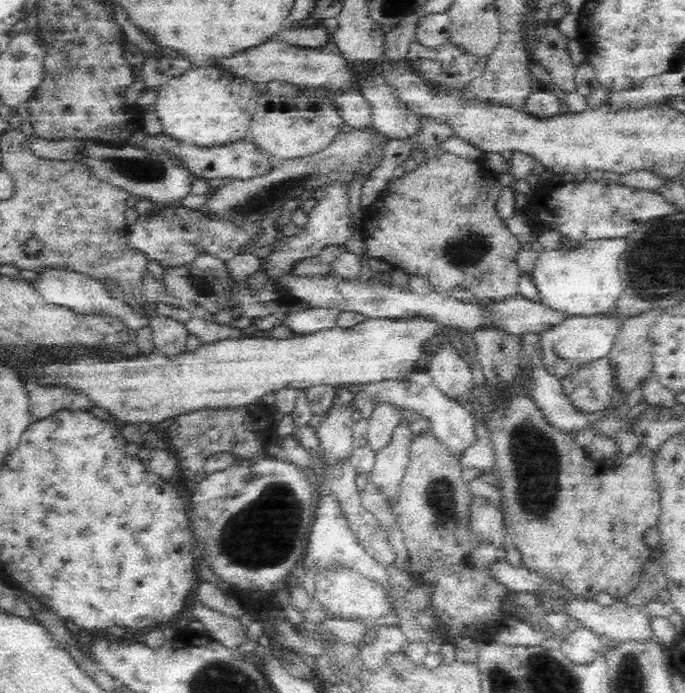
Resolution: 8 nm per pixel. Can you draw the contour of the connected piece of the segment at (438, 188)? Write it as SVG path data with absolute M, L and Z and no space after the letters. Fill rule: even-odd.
M444 150L434 156L412 160L400 176L389 180L381 187L375 201L363 211L359 225L359 234L370 258L382 260L391 268L398 267L408 276L416 274L426 278L436 292L472 289L480 296L478 301L518 292L518 279L522 275L518 260L529 244L520 242L508 228L506 219L498 214L498 200L508 186L502 186L484 158Z

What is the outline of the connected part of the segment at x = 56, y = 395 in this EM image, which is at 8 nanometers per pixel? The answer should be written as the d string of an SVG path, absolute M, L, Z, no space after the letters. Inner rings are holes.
M38 386L28 392L30 420L38 420L60 409L78 410L91 407L92 403L82 393L58 386Z

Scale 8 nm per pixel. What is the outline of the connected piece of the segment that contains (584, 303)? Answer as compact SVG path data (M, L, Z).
M607 238L584 239L576 248L542 251L528 274L534 281L537 302L564 319L608 314L621 292L617 262L625 248L623 238Z

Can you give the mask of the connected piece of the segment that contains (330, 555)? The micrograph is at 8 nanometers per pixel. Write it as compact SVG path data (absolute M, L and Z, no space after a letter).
M329 495L319 500L319 507L315 511L315 520L308 534L306 555L301 563L304 568L315 565L320 569L334 559L338 559L346 563L346 565L354 566L354 568L360 570L364 576L368 577L372 582L375 582L376 585L384 591L389 613L396 614L396 612L402 608L407 607L404 604L404 600L401 599L401 594L405 594L405 590L394 583L384 563L376 560L367 550L364 550L364 548L360 546L356 535L349 529L347 519L342 515L336 498L333 495Z

